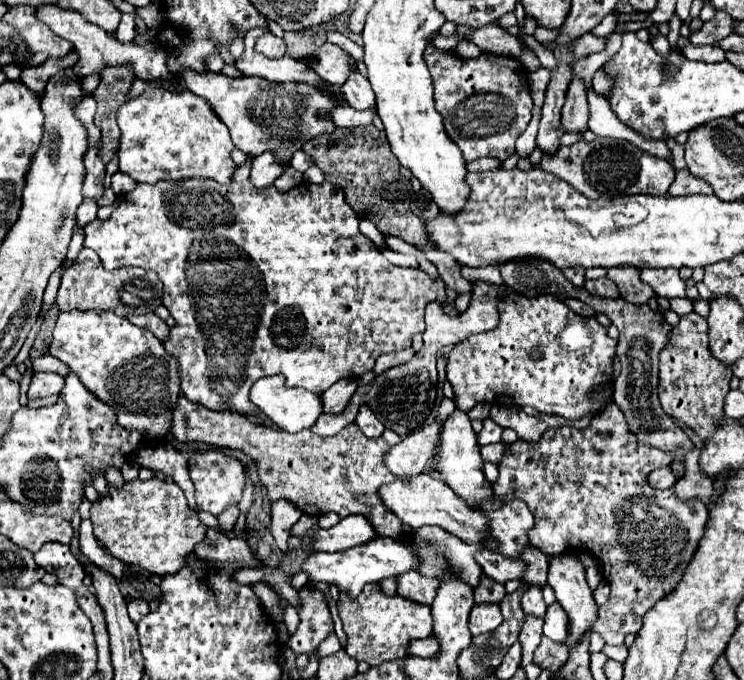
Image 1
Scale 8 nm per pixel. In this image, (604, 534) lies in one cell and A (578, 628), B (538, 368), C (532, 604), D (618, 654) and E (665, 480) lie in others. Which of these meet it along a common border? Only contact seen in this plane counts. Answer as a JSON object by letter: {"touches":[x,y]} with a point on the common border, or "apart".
{"A":{"touches":[598,617]},"B":{"touches":[602,410]},"C":"apart","D":{"touches":[614,644]},"E":{"touches":[655,487]}}

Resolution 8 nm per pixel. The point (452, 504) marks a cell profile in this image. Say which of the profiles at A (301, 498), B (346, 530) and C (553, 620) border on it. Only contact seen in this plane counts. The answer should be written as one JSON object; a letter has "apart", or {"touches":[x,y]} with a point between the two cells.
{"A":{"touches":[388,508]},"B":"apart","C":"apart"}

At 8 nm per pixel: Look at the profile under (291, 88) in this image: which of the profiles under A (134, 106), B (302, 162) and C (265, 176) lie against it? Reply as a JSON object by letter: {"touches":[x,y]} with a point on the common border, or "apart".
{"A":{"touches":[213,110]},"B":{"touches":[292,155]},"C":{"touches":[272,155]}}

